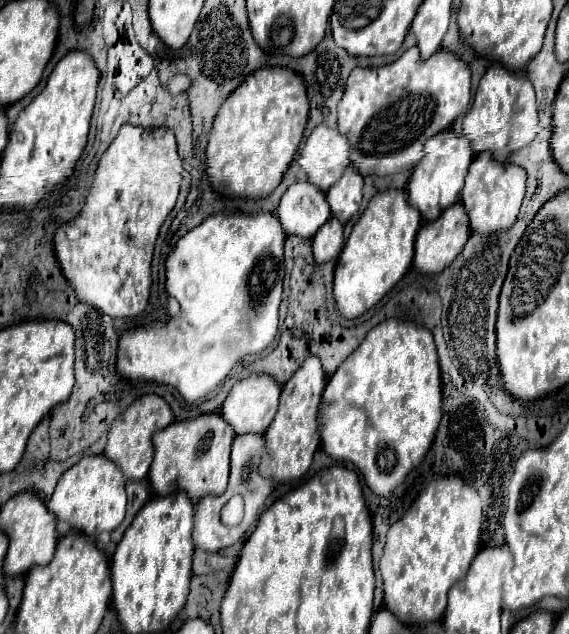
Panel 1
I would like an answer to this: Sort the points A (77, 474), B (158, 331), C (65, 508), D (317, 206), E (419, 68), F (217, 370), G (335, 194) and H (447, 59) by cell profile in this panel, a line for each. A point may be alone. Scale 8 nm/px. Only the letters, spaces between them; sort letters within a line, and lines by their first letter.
A C
B F
D
E H
G

